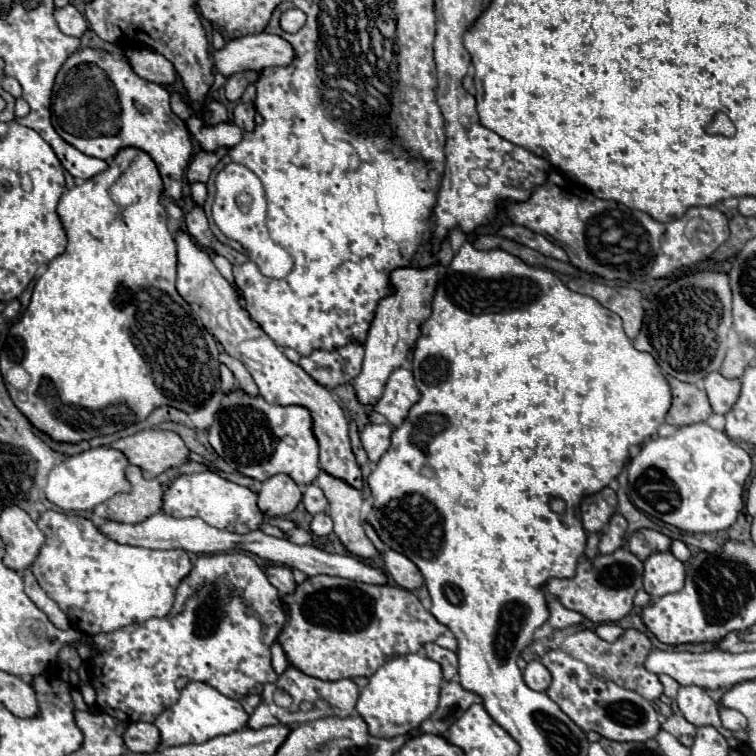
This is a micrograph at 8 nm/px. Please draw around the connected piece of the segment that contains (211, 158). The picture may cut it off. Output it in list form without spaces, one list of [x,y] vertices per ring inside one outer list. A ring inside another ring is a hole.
[[[220,148],[220,150],[216,150],[216,152],[198,152],[198,154],[192,158],[192,162],[190,162],[188,170],[186,170],[188,182],[190,182],[190,184],[192,184],[192,182],[206,182],[208,176],[210,176],[210,172],[212,172],[212,168],[218,164],[218,160],[220,160],[226,152],[228,152],[226,148]]]

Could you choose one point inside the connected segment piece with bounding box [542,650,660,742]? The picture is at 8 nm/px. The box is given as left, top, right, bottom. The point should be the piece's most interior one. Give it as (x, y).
(618, 714)

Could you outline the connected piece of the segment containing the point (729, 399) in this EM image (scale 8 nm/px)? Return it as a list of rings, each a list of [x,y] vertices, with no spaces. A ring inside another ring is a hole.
[[[720,372],[708,374],[704,378],[704,386],[710,398],[710,406],[716,414],[730,412],[740,396],[740,380],[728,380]]]

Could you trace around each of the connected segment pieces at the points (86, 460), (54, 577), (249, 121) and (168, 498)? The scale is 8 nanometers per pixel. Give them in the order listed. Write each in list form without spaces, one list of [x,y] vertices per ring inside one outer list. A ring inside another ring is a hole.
[[[106,446],[86,450],[82,454],[62,460],[52,468],[48,476],[48,486],[46,486],[46,498],[66,512],[92,510],[94,506],[110,500],[114,494],[132,490],[132,486],[124,476],[126,466],[128,466],[128,460],[120,450],[106,448]]]
[[[46,510],[38,518],[38,528],[46,534],[46,542],[40,548],[36,562],[32,564],[32,574],[36,576],[42,590],[62,608],[70,624],[84,634],[114,632],[122,626],[144,622],[152,616],[166,616],[174,602],[176,586],[192,570],[190,558],[184,550],[148,550],[128,544],[116,544],[100,532],[100,528],[84,516],[64,514]]]
[[[240,102],[236,108],[234,108],[234,124],[240,126],[242,130],[246,132],[252,132],[254,130],[254,106],[252,104],[244,104]]]
[[[204,470],[200,474],[178,476],[170,484],[170,488],[164,492],[164,512],[174,518],[198,516],[214,528],[246,534],[246,532],[258,530],[264,522],[264,514],[256,506],[256,498],[258,496],[250,488],[238,486],[212,470]]]

